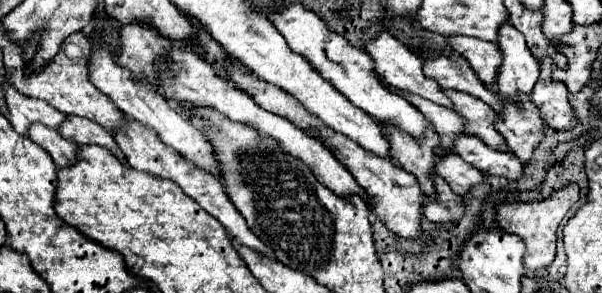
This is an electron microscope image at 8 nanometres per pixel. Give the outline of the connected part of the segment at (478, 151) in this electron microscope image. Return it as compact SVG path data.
M475 135L457 137L453 149L463 161L467 161L469 165L487 175L501 175L507 177L509 181L515 181L523 173L521 161L509 149L507 151L493 149Z

